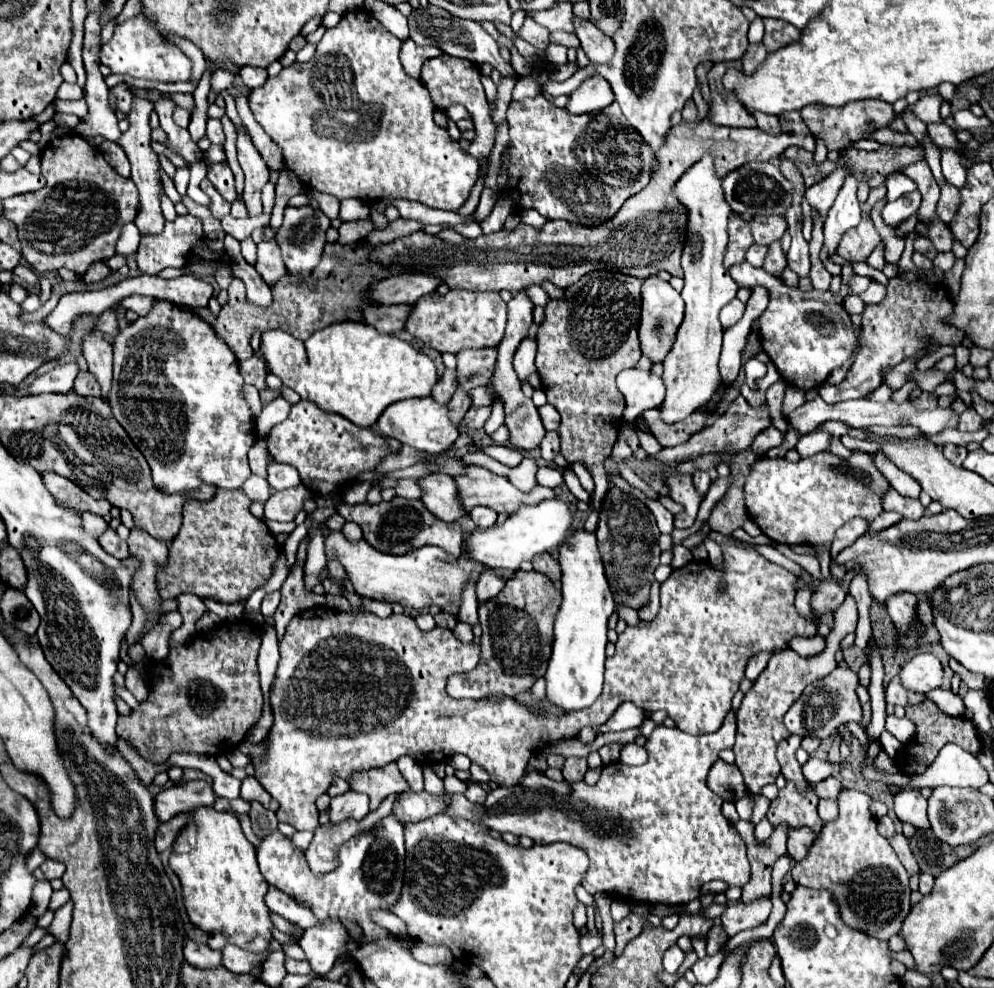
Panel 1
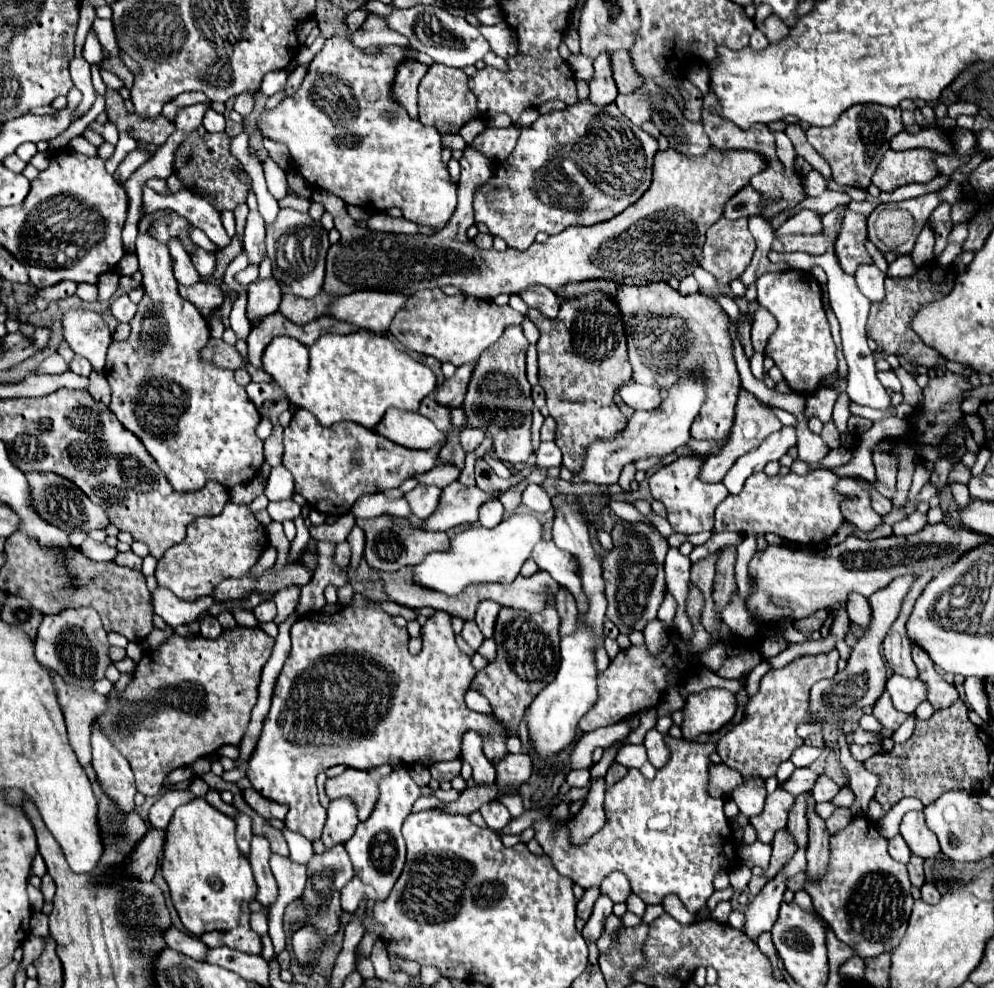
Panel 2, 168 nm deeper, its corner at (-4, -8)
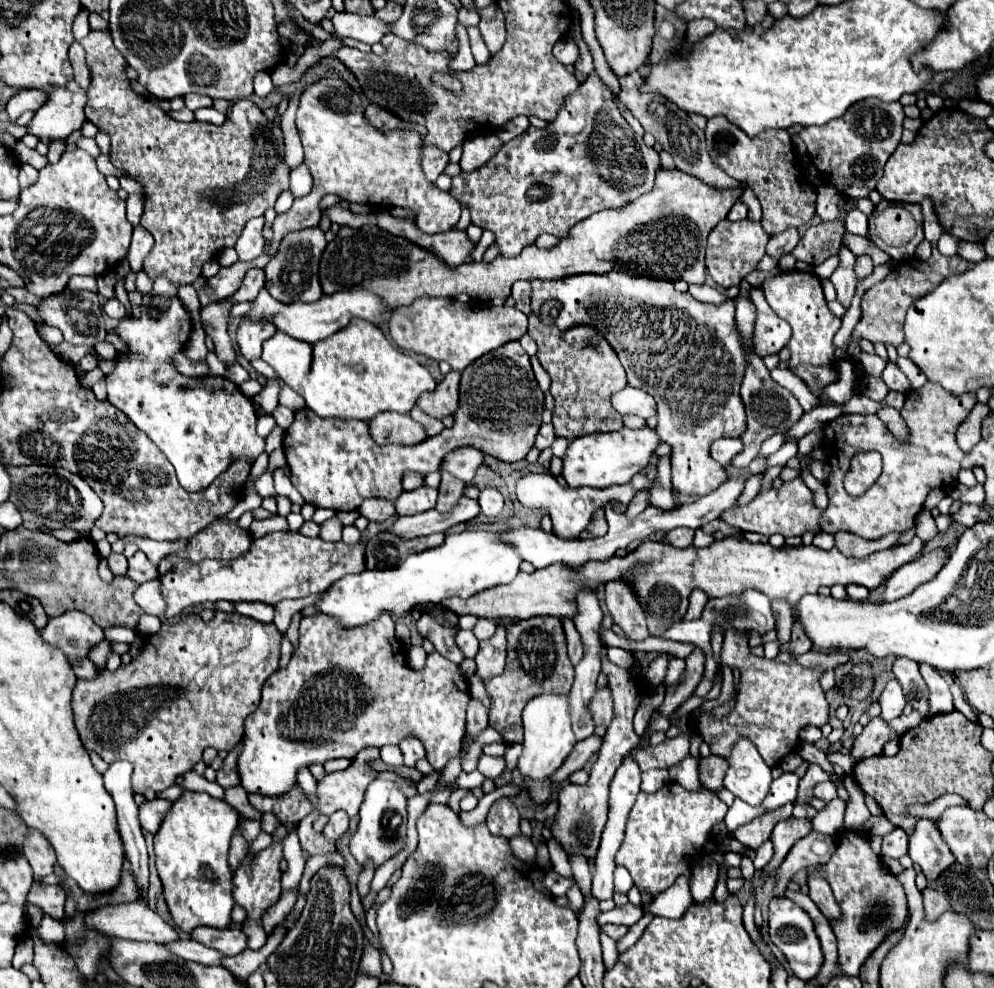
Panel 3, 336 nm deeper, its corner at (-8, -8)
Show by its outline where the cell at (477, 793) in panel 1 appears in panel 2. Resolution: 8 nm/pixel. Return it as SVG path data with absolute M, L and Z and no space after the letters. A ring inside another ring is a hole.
M490 801L490 805L482 805L480 813L482 813L484 823L492 831L502 831L510 823L510 819L512 819L508 809L500 801Z

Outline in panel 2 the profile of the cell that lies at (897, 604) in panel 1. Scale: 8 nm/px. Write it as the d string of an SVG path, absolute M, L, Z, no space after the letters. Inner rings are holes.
M916 645L912 647L912 659L918 667L918 679L926 685L928 689L928 695L926 695L926 701L938 711L938 709L946 709L950 707L954 701L960 699L958 691L954 685L946 683L936 671L934 671L934 665L930 661L930 657L926 657L926 653L922 653L922 649L918 649Z

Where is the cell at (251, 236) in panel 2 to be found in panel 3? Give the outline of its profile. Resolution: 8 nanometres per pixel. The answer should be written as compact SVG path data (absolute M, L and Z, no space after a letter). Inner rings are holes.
M252 267L252 269L246 271L242 287L230 299L234 303L250 301L250 299L254 299L258 295L258 291L264 287L264 283L266 283L266 273L262 273L262 269L258 269L258 267Z

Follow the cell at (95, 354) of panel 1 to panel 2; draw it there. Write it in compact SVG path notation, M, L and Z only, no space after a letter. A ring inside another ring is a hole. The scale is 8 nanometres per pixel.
M70 309L60 317L64 339L76 355L86 357L96 371L104 371L110 329L104 317L90 309Z

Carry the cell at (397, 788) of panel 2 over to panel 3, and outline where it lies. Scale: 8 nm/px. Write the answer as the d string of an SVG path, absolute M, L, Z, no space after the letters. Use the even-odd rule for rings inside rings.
M376 779L374 783L368 785L364 803L360 807L358 831L350 839L350 851L362 867L372 863L372 867L378 869L406 847L406 821L408 821L406 807L408 807L408 799L398 789L396 783L386 783Z

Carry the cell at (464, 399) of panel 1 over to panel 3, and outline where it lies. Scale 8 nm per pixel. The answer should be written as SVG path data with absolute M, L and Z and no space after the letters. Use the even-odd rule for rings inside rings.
M444 469L440 473L442 473L442 479L440 479L440 487L438 487L438 503L436 503L436 509L440 513L446 513L462 497L466 485L464 485L464 481L458 481L454 475L446 473Z

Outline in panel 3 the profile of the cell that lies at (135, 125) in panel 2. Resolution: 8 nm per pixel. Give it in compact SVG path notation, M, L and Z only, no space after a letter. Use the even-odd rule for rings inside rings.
M90 31L80 45L86 51L86 61L92 75L86 119L110 135L110 161L114 167L128 171L130 177L144 185L144 213L140 225L154 235L156 243L150 255L144 259L142 269L152 279L158 277L158 273L166 273L174 285L194 283L196 277L200 277L204 261L214 257L214 253L220 249L234 247L246 221L262 217L268 207L274 207L278 195L288 189L290 169L284 165L284 141L278 139L278 143L268 143L268 137L262 137L262 143L258 141L258 133L268 127L268 119L250 99L238 99L232 105L232 115L221 126L200 121L174 121L170 115L130 89L124 73L126 61L112 45L108 31Z

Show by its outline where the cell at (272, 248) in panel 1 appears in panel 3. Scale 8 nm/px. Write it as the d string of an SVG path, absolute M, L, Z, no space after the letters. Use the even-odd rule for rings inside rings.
M242 321L236 333L236 341L240 343L242 355L252 361L260 357L262 353L262 343L270 339L276 333L274 325L270 321Z

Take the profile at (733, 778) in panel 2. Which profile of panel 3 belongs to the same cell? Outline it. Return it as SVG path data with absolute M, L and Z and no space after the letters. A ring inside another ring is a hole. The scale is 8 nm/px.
M710 755L706 759L700 759L700 783L710 791L720 791L722 777L726 775L726 759L718 755Z

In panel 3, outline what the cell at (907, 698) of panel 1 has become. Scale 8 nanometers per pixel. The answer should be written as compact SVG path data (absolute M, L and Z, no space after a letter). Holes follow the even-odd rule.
M874 717L870 719L870 723L864 727L864 731L856 737L856 743L852 747L852 757L856 761L866 759L866 757L874 757L882 753L882 747L886 741L892 739L900 739L900 733L894 731L886 721L882 721L882 717Z

